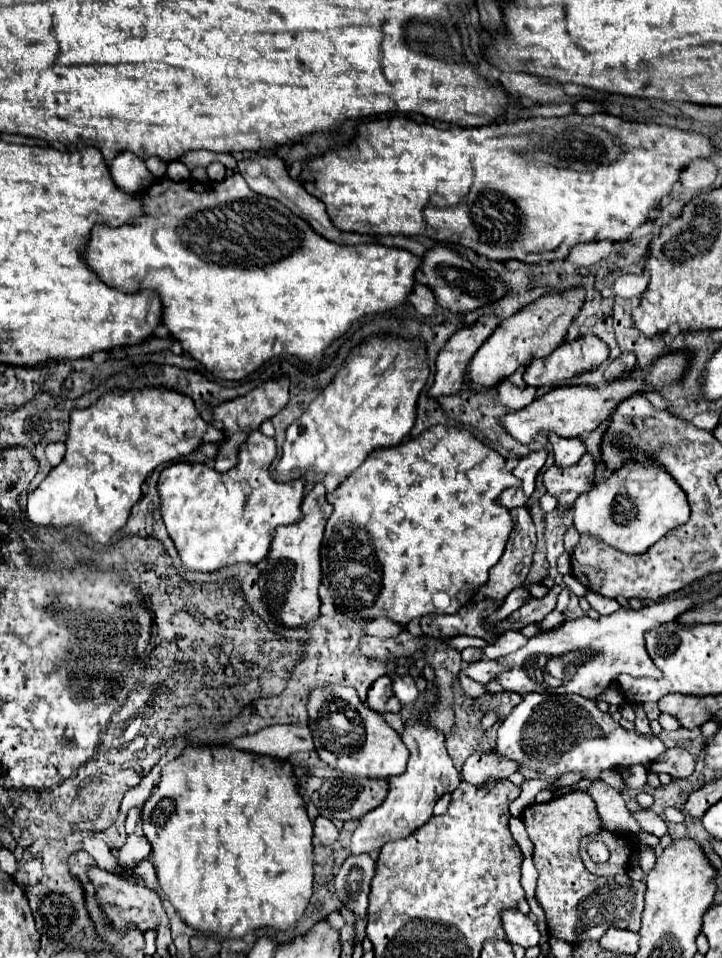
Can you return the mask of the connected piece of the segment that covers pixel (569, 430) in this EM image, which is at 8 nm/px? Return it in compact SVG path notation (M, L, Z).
M632 377L608 381L598 387L592 387L592 385L556 387L552 391L548 391L546 395L542 395L540 399L534 399L528 407L504 415L500 419L500 423L506 429L506 433L522 445L528 445L536 435L548 435L548 433L556 433L556 435L568 437L568 439L570 437L584 439L614 411L616 403L620 403L622 399L626 399L634 393L642 393L642 391L644 391L644 387L636 385L632 381Z

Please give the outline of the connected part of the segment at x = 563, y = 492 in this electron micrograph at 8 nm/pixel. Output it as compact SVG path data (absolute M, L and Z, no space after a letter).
M586 453L576 467L568 467L566 471L558 467L550 467L544 473L546 491L558 499L558 511L566 511L572 507L578 495L590 491L594 481L594 459Z

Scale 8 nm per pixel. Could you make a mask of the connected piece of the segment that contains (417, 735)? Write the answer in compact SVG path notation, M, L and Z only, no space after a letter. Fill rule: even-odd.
M412 719L406 723L402 741L410 749L408 767L402 775L390 779L390 795L384 799L384 803L360 819L358 827L352 833L350 855L368 853L376 857L386 843L408 839L432 817L436 801L444 793L452 793L460 783L460 773L456 771L444 747L444 733L422 725L420 719Z

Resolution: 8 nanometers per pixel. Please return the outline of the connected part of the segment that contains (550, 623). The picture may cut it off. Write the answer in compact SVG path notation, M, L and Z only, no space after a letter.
M552 611L552 613L548 613L548 615L544 617L544 621L540 623L540 629L542 629L542 631L550 631L550 629L562 625L562 621L564 621L564 615L562 615L560 611Z

